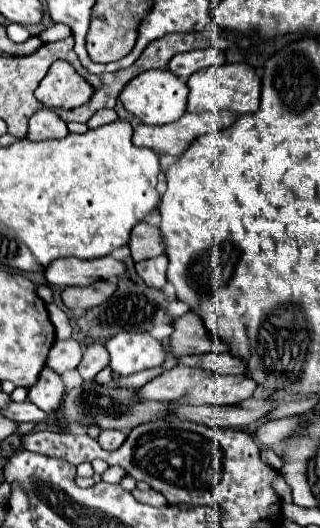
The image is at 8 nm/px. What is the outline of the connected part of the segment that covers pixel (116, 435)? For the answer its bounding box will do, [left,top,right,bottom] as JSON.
[98,430,126,450]

